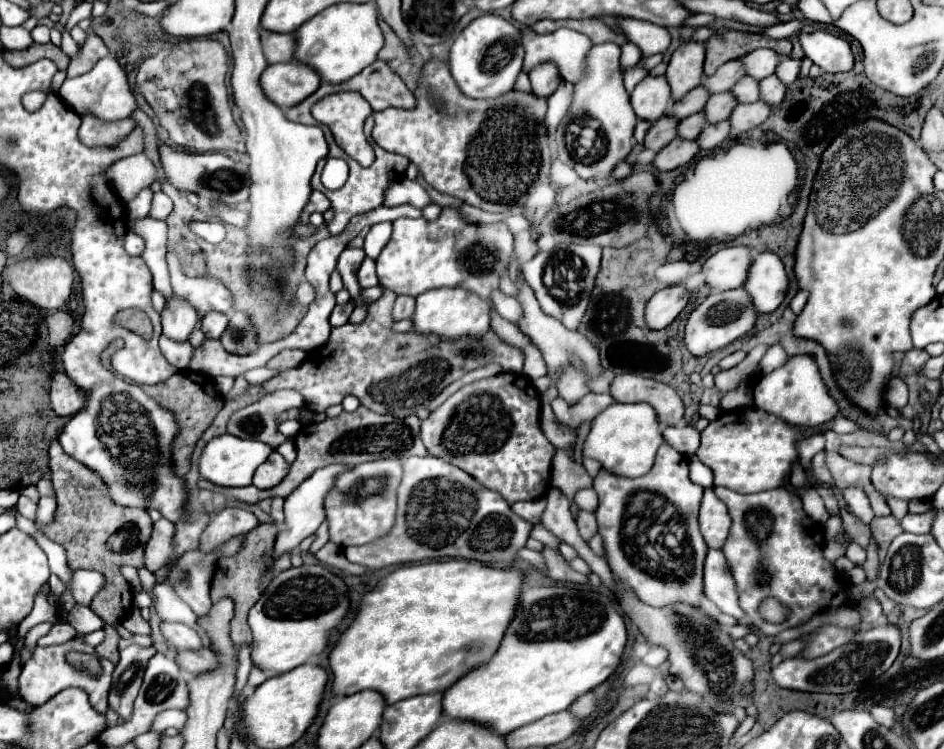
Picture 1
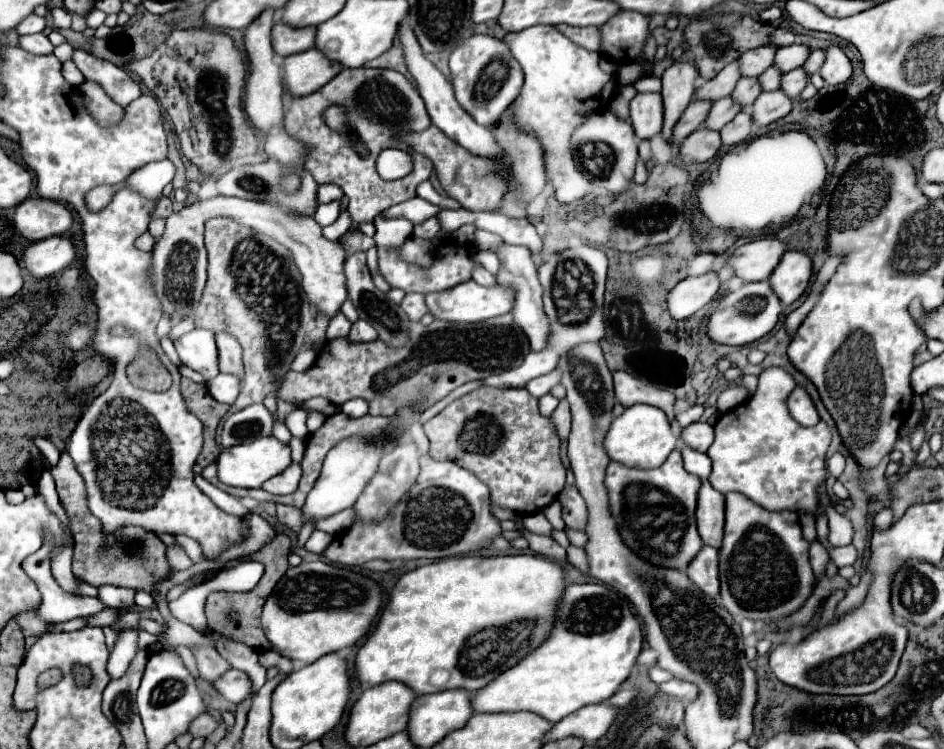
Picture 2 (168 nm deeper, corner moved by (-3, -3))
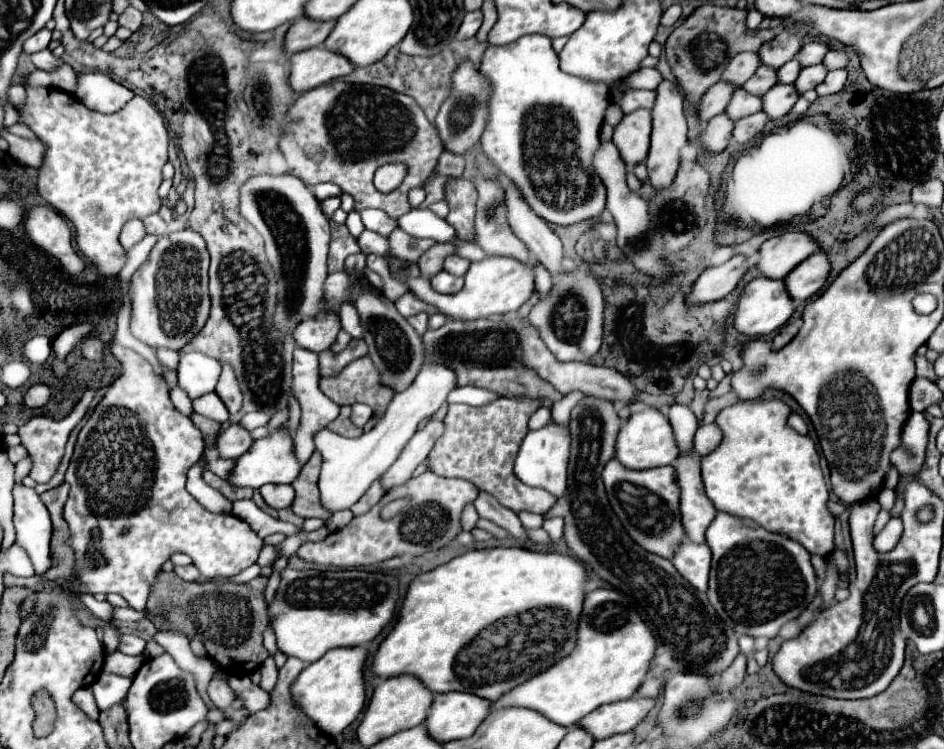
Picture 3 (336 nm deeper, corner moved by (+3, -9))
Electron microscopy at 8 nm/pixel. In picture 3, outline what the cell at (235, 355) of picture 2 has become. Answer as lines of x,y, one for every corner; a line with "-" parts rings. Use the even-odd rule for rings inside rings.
222,364
222,374
220,374
220,380
218,380
218,386
216,386
216,394
220,396
220,400
228,408
230,416
236,416
240,412
242,392
240,392
238,380
234,376
234,370
228,364

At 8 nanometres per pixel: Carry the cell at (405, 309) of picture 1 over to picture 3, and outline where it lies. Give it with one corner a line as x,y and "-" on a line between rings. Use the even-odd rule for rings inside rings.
420,312
420,314
416,314
416,316
410,316
408,322
414,326
414,330
416,330
418,334
424,334
424,332
428,330
428,314
426,314
426,312

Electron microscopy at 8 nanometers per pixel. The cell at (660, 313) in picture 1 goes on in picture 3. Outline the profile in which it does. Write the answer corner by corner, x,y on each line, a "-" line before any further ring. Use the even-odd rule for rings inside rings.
740,254
720,266
704,270
696,280
696,284
692,286
692,292
686,298
686,302
694,306
694,304
706,304
726,298
738,286
746,270
748,270
746,256

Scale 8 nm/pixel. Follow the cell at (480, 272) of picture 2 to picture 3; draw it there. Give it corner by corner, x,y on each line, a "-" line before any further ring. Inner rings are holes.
450,254
444,260
444,270
450,274
456,274
456,276
464,276
468,272
468,266
470,266
470,260
466,260
458,254

